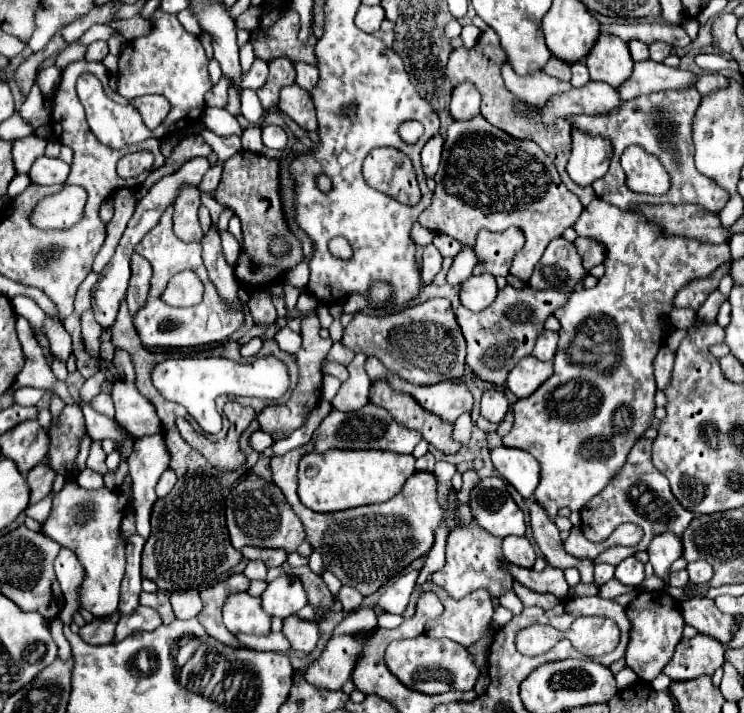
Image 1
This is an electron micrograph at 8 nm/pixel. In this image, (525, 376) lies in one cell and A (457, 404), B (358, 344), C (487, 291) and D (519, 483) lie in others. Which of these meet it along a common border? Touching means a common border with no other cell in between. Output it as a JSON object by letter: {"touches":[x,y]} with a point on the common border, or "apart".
{"A":"apart","B":"apart","C":"apart","D":"apart"}

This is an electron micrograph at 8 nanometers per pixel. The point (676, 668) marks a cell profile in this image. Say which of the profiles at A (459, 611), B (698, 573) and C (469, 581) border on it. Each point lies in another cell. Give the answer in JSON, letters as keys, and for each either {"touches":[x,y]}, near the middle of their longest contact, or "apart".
{"A":"apart","B":"apart","C":"apart"}

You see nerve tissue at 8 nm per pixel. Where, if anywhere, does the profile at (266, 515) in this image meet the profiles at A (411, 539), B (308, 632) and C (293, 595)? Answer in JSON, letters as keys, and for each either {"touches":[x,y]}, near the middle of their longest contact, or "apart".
{"A":{"touches":[291,507]},"B":"apart","C":"apart"}

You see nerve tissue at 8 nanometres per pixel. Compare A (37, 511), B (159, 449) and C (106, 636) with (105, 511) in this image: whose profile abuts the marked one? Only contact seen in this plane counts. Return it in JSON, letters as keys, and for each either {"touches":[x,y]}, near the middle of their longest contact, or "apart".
{"A":{"touches":[50,510]},"B":{"touches":[131,496]},"C":{"touches":[106,618]}}

